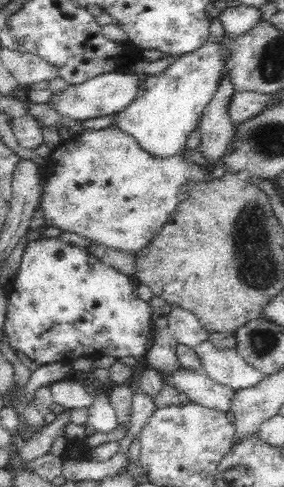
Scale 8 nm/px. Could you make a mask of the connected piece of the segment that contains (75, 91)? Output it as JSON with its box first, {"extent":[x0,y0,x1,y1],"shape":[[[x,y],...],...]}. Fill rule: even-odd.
{"extent":[48,70,142,119],"shape":[[[122,70],[100,74],[78,85],[69,84],[59,94],[53,94],[48,104],[54,106],[54,110],[59,114],[70,119],[92,119],[117,114],[135,100],[138,95],[138,87],[140,87],[140,77],[142,74],[132,74],[129,71],[122,72]]]}

